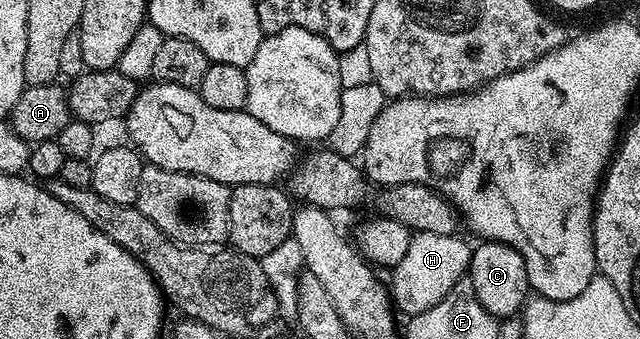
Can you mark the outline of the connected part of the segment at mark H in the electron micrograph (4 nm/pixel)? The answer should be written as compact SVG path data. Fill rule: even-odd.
M430 231L416 232L407 245L407 253L391 268L391 298L394 308L405 317L432 309L448 295L468 272L472 246L457 235L440 235Z

